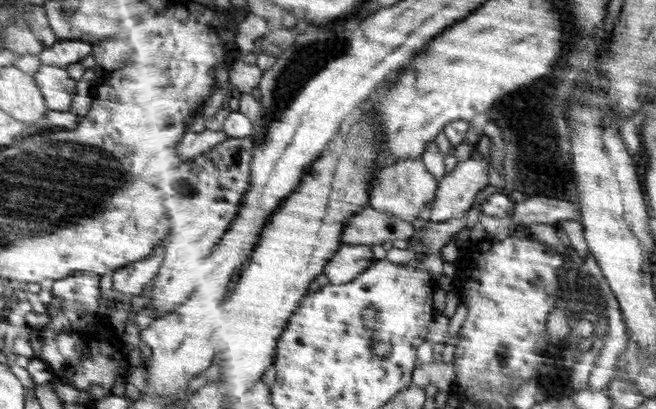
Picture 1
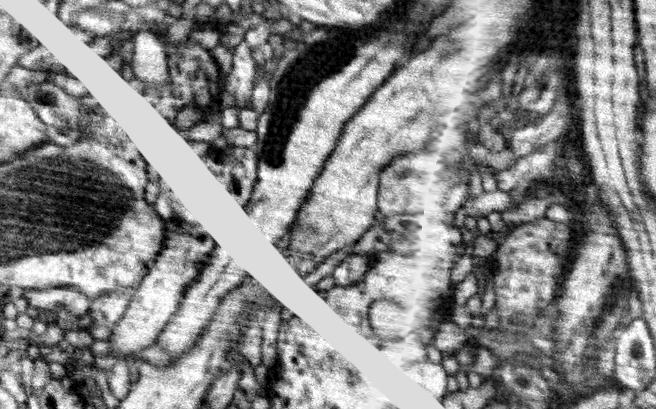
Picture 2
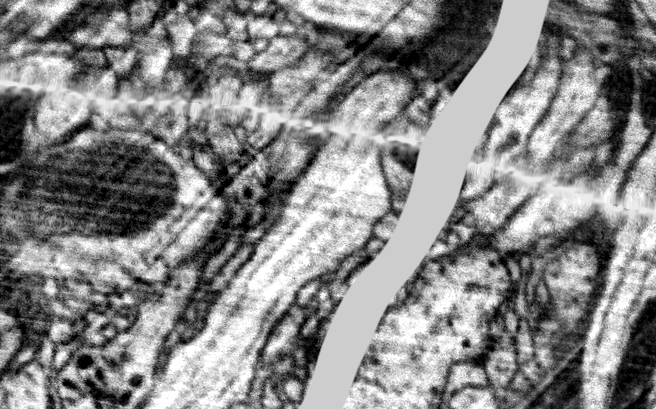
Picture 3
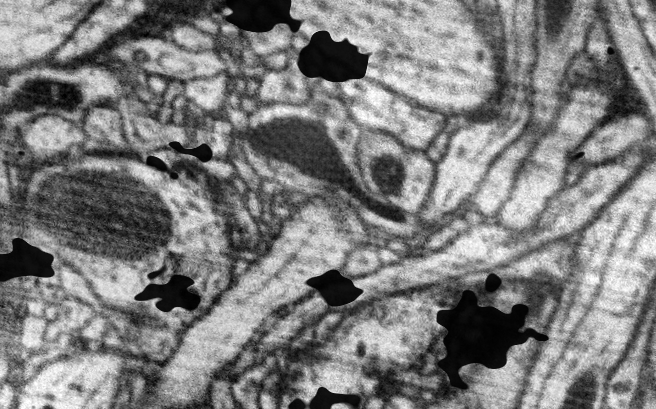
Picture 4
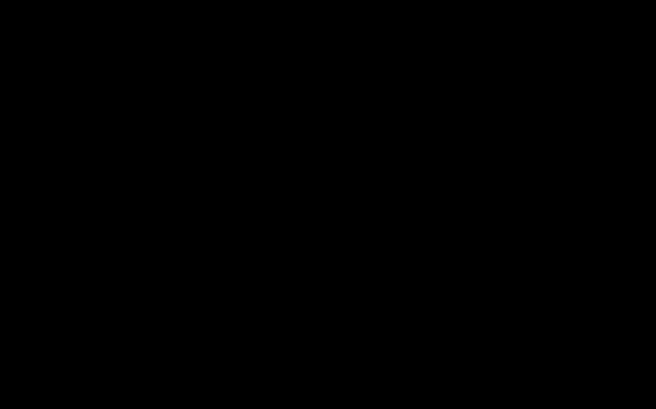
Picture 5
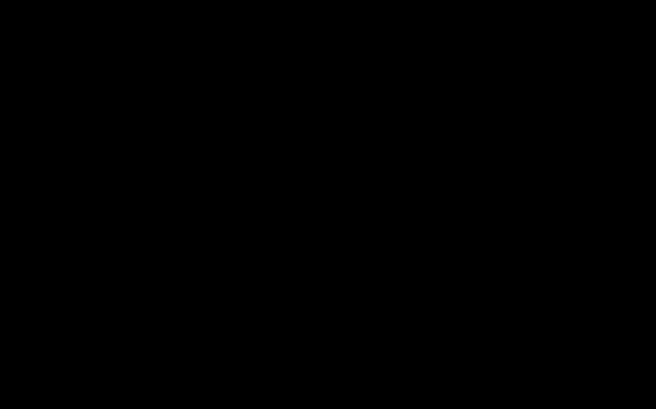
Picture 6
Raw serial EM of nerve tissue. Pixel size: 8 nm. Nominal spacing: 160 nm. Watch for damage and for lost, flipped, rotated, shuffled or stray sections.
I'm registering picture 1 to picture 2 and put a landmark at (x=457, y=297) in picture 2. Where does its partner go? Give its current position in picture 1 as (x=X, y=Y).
(x=441, y=317)

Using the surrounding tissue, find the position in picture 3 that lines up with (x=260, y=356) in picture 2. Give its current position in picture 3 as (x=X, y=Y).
(x=294, y=336)

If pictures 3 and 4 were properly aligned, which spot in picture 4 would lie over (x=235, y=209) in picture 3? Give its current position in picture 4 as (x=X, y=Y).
(x=218, y=237)

